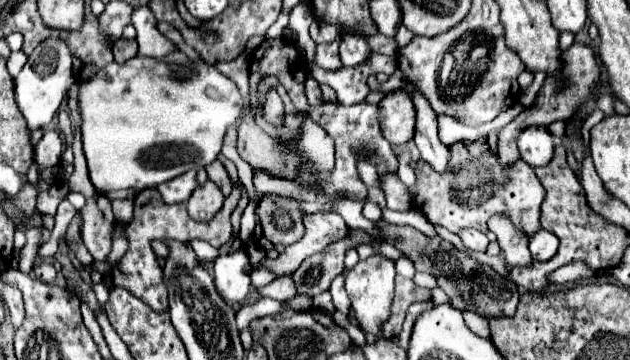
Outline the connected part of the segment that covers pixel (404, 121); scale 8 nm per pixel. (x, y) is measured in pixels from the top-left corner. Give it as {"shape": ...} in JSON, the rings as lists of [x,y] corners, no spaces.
{"shape":[[[406,90],[388,92],[380,102],[380,128],[392,146],[402,146],[414,138],[414,104]]]}

